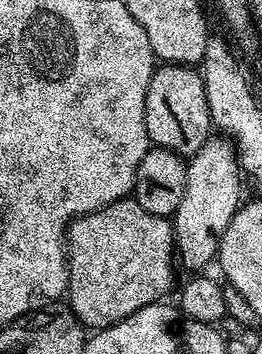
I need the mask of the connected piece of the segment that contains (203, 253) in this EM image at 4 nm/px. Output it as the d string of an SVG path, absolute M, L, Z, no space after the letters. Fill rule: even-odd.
M212 136L196 154L190 155L187 162L187 179L185 180L185 196L181 196L181 204L173 215L175 228L175 245L177 258L183 261L187 272L199 272L202 266L216 261L219 253L219 241L225 236L225 228L239 211L239 178L241 167L237 155L222 137Z

